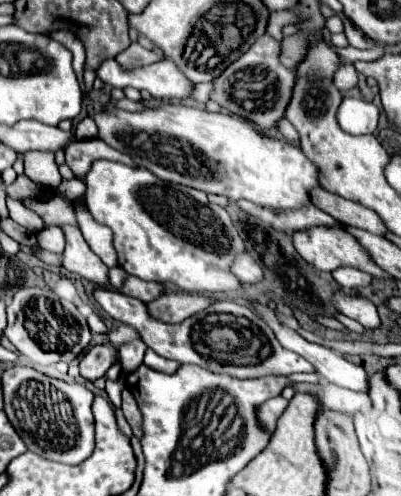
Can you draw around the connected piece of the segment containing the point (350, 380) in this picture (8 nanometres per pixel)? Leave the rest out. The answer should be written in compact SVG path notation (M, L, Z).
M255 304L255 308L257 308L259 316L263 316L263 320L271 326L271 330L273 330L273 332L275 332L275 336L277 336L277 340L279 340L287 350L297 352L299 356L303 356L305 360L309 360L311 364L315 364L317 374L321 374L327 382L337 384L337 386L347 388L347 390L355 390L355 392L367 392L367 390L369 390L369 378L367 378L367 374L365 374L365 370L363 370L361 366L357 366L357 364L353 364L353 362L349 362L345 356L337 354L337 352L335 352L335 350L331 350L331 348L325 348L325 346L321 346L321 344L307 342L307 340L305 340L305 338L301 338L295 330L291 330L291 328L287 328L287 326L283 326L283 324L279 324L279 320L277 320L277 318L275 318L275 314L273 314L273 310L269 310L267 306L263 306L263 304Z

